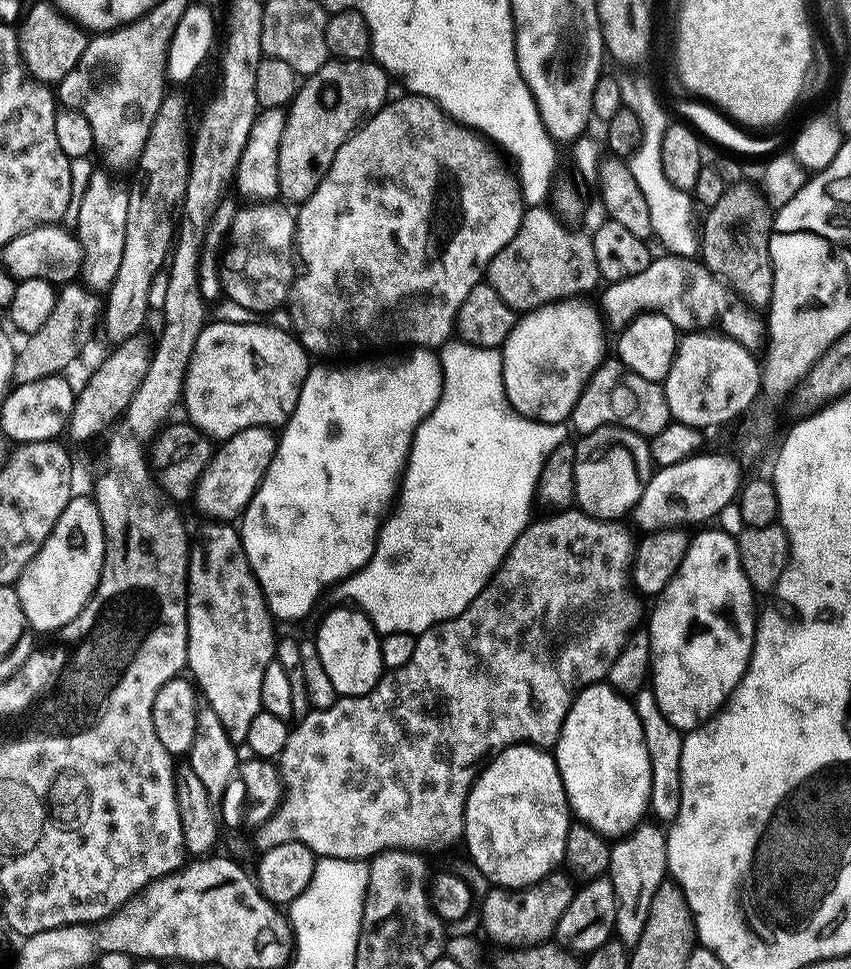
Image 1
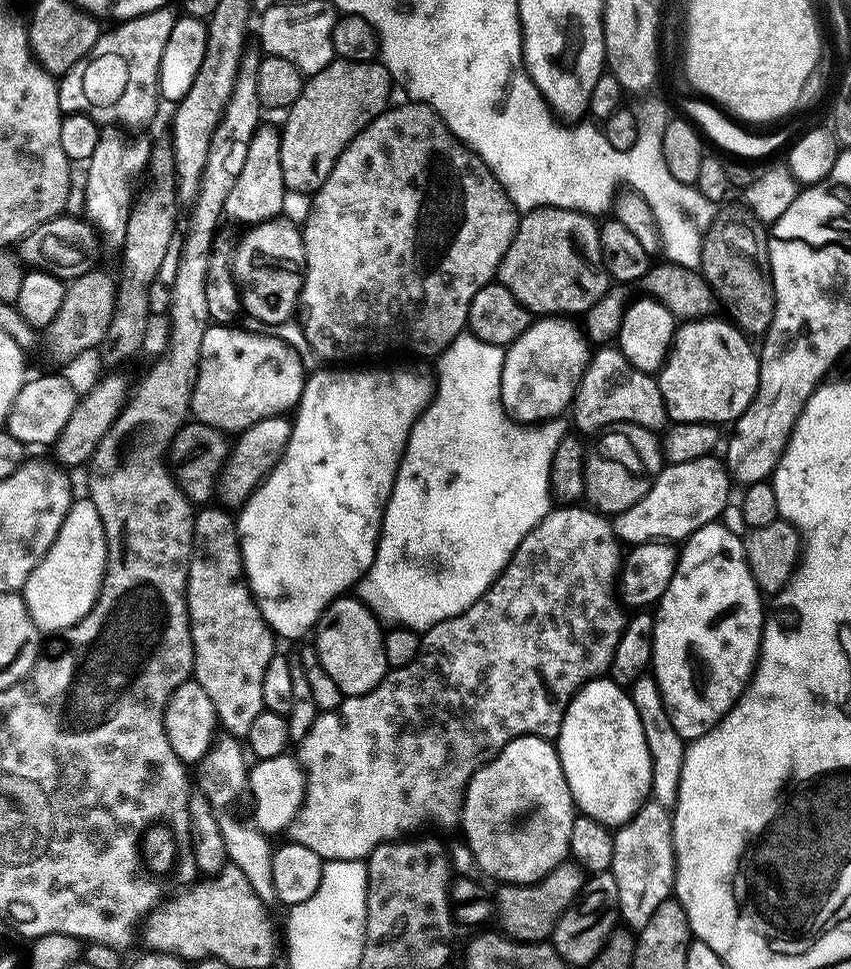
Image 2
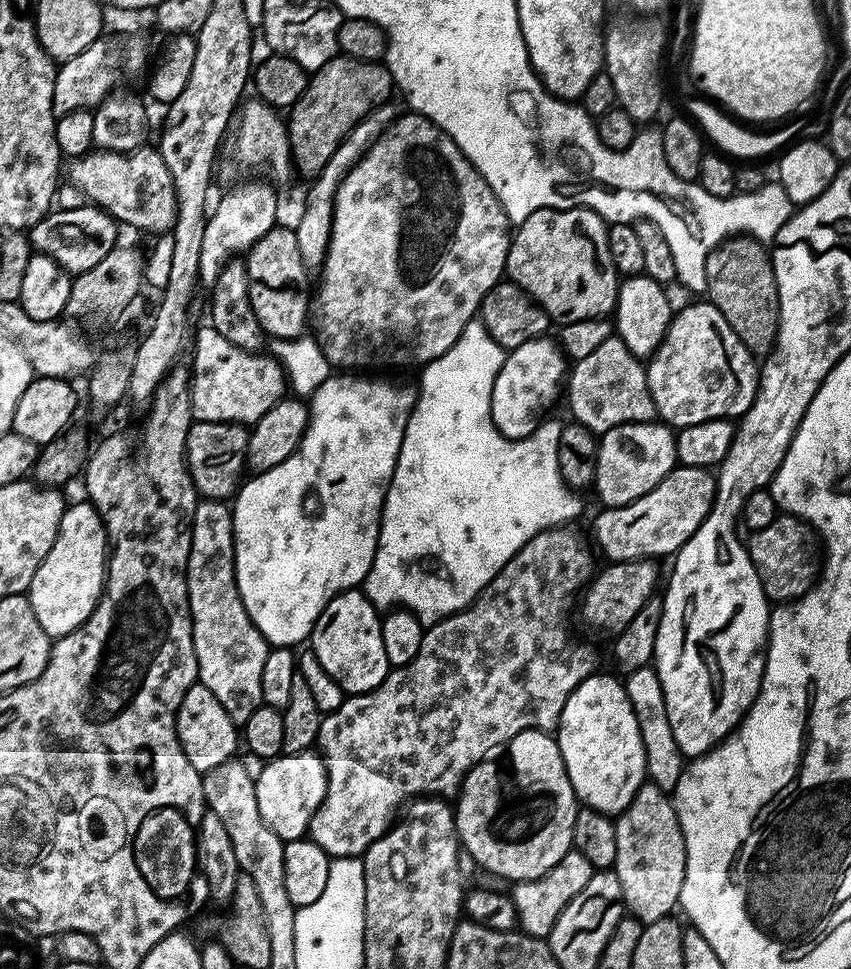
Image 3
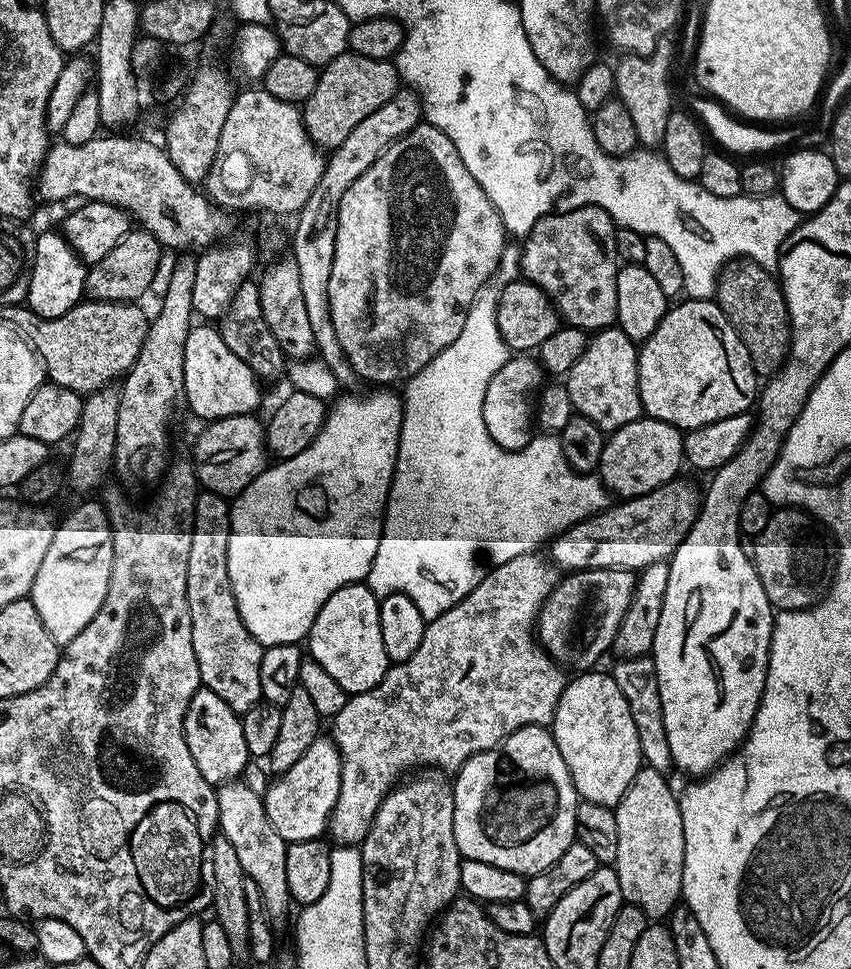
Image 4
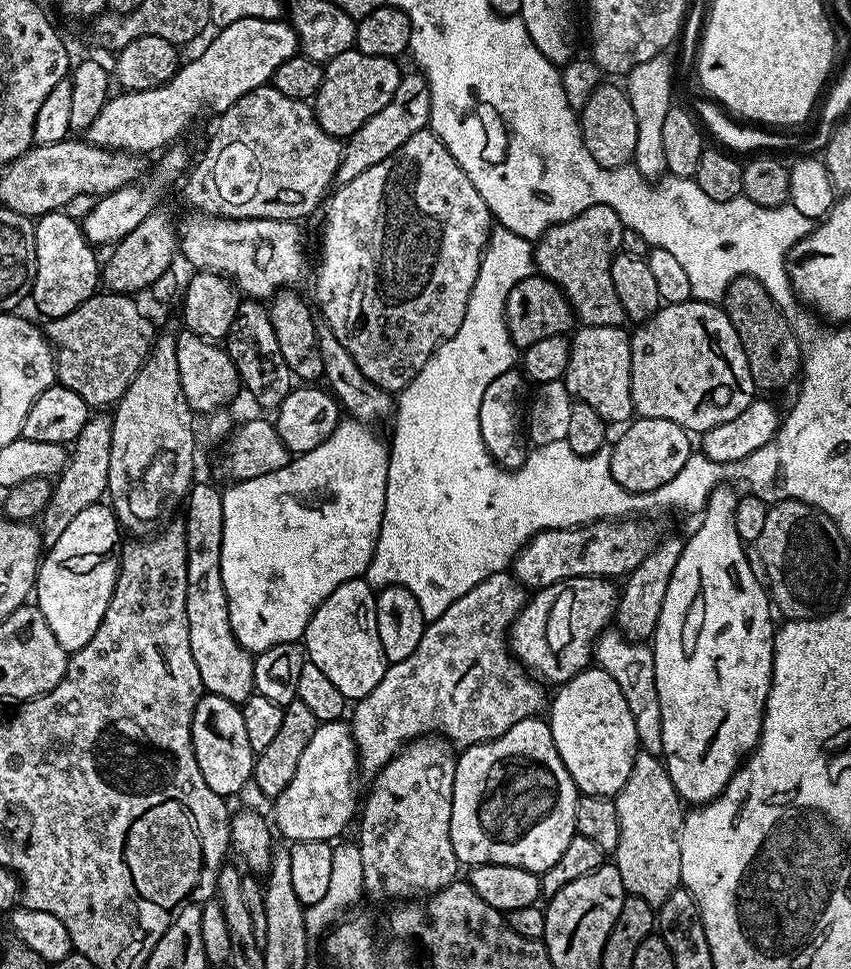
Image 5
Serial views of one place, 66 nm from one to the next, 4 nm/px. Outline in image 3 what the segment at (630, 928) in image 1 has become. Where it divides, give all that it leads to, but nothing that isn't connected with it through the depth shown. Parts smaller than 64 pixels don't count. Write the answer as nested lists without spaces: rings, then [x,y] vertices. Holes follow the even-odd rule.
[[[645,782],[638,790],[638,794],[634,794],[628,809],[621,812],[616,820],[616,833],[618,834],[618,854],[614,871],[618,882],[622,882],[625,909],[643,925],[658,922],[658,918],[672,916],[680,903],[682,882],[686,878],[686,842],[676,817],[673,797],[663,792],[657,784]]]

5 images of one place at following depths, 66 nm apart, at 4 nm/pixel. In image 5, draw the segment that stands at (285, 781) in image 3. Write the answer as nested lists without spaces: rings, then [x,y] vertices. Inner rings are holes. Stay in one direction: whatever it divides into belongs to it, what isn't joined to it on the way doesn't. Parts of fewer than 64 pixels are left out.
[[[340,720],[321,723],[314,730],[314,738],[310,738],[306,750],[302,750],[302,758],[298,762],[298,770],[294,770],[294,778],[290,778],[290,786],[286,786],[282,794],[274,797],[273,804],[276,805],[272,808],[271,819],[275,831],[279,835],[281,832],[288,842],[335,841],[335,836],[351,820],[353,823],[358,812],[356,776],[358,777],[358,757],[351,727]]]

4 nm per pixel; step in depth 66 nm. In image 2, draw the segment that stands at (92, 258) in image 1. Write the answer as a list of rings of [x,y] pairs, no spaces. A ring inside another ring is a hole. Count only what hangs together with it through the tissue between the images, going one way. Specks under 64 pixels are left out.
[[[117,125],[103,127],[100,131],[98,144],[94,148],[94,154],[86,162],[86,182],[82,187],[85,194],[85,204],[82,212],[99,232],[105,245],[119,249],[126,238],[126,226],[128,225],[128,188],[130,182],[128,175],[143,168],[150,156],[150,142],[146,138],[130,140]]]

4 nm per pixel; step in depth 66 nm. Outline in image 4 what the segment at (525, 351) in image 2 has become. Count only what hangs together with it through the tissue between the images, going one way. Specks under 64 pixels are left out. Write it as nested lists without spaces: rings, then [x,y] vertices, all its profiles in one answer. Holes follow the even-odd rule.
[[[528,354],[513,355],[504,363],[502,370],[498,370],[498,374],[490,378],[482,402],[482,418],[486,422],[490,438],[494,438],[498,446],[508,452],[521,452],[532,441],[534,405],[545,380],[546,373],[540,367],[539,361]]]

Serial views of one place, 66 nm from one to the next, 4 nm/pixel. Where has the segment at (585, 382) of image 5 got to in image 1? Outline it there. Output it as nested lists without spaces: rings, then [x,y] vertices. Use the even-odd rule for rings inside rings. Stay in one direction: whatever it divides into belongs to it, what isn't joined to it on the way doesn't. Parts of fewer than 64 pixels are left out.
[[[608,358],[598,365],[595,374],[588,380],[588,385],[582,390],[572,411],[570,424],[575,431],[577,428],[580,434],[615,426],[628,428],[635,432],[637,437],[651,438],[666,430],[671,420],[664,389],[657,381],[647,380],[629,372],[618,358]]]

